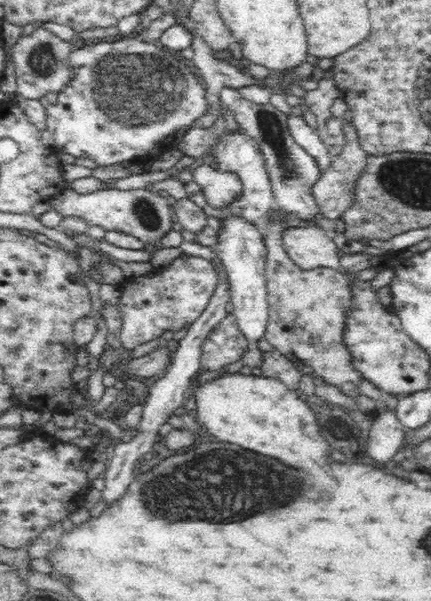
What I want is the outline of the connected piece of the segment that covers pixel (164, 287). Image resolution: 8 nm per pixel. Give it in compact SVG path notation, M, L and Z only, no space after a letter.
M182 254L166 267L153 269L141 277L127 278L118 285L121 298L116 303L121 316L120 342L128 350L141 343L161 338L165 331L180 331L182 334L207 307L217 287L217 272L207 259Z

